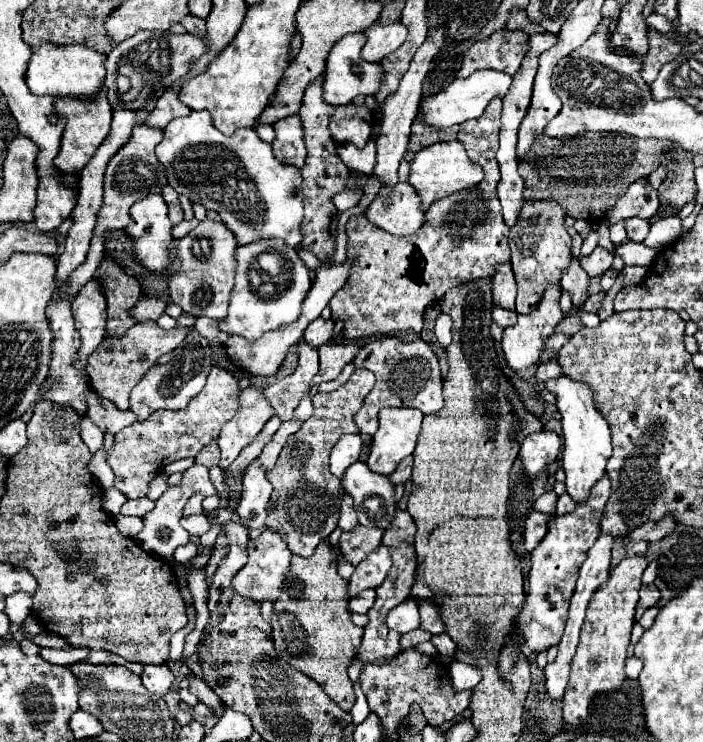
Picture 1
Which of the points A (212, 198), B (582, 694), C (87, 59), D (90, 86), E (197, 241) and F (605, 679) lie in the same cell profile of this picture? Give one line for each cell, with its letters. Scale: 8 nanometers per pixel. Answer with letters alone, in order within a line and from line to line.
A
B F
C D
E

